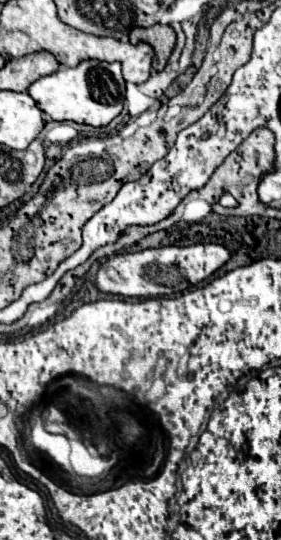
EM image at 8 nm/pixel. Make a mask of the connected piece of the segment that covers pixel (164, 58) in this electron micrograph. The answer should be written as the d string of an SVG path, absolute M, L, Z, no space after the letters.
M154 24L150 28L132 28L130 42L132 44L138 44L138 42L150 44L156 52L158 70L162 70L164 64L168 62L168 56L172 54L174 44L176 44L176 32L170 26L162 26L162 24Z

